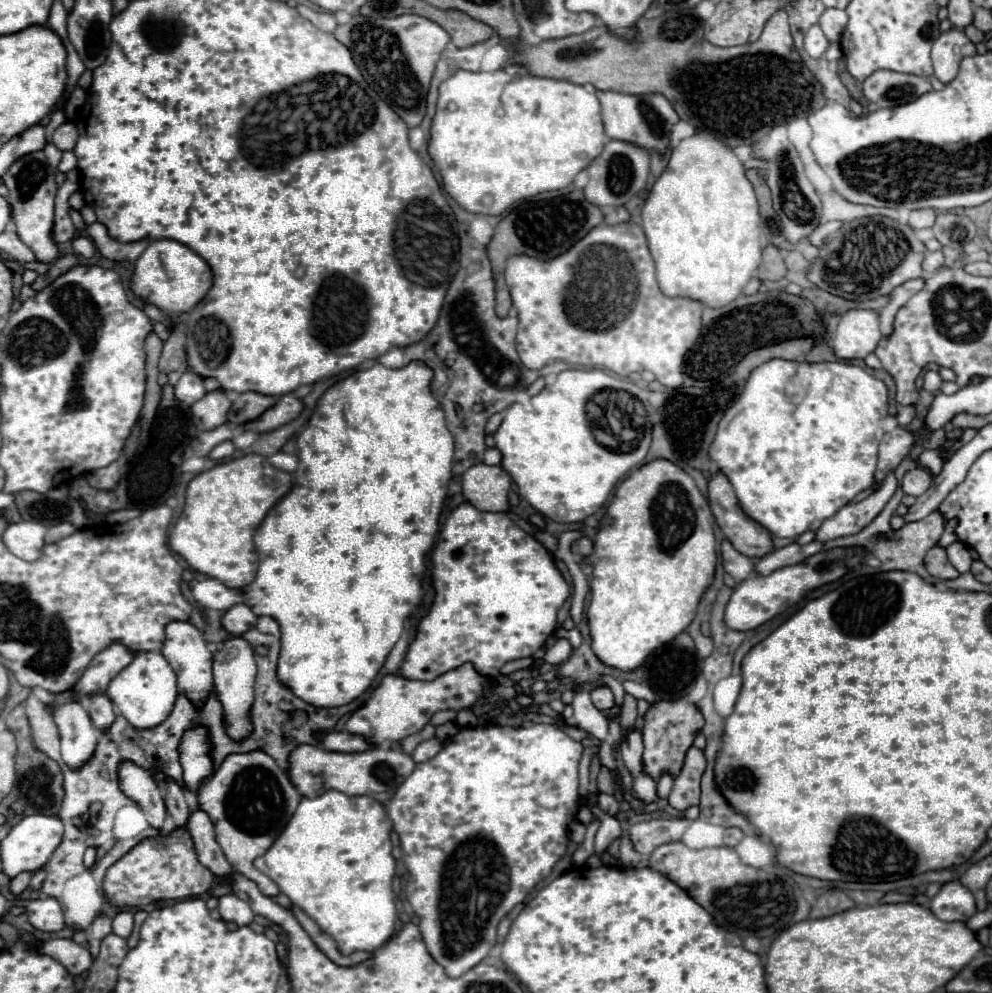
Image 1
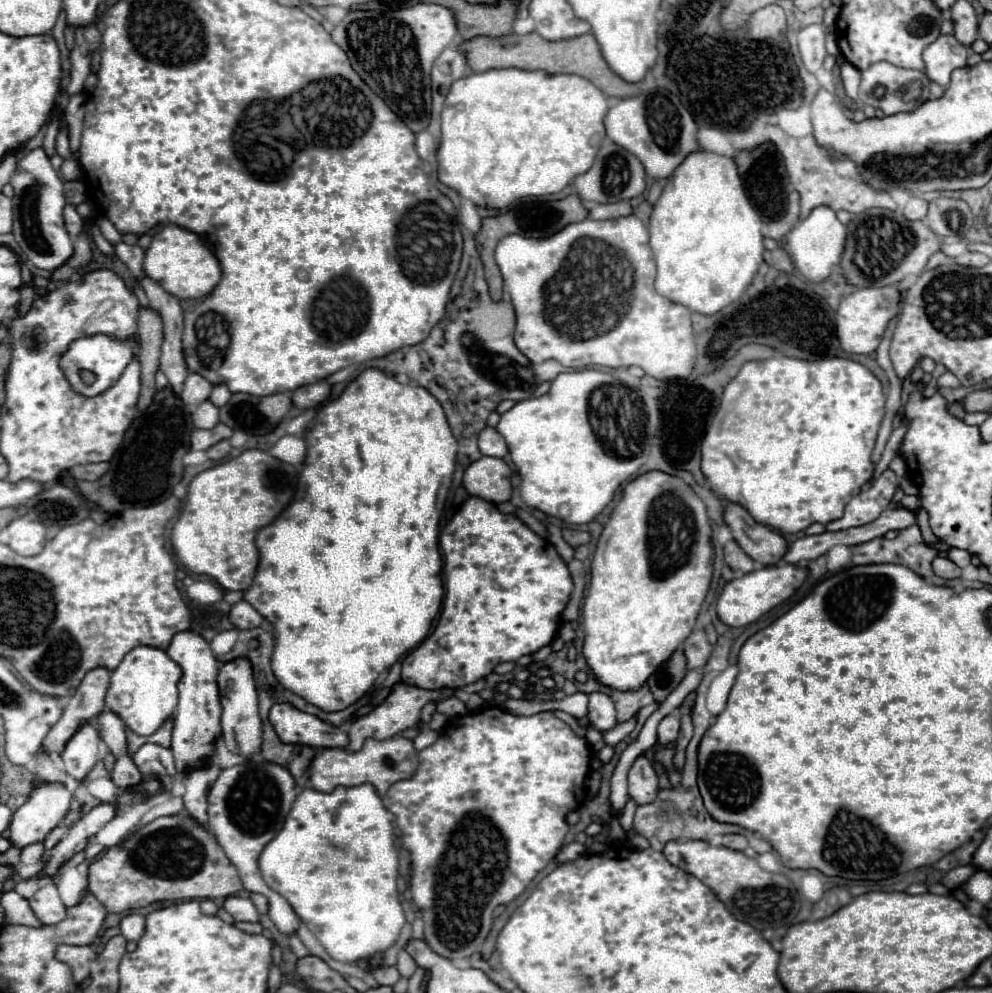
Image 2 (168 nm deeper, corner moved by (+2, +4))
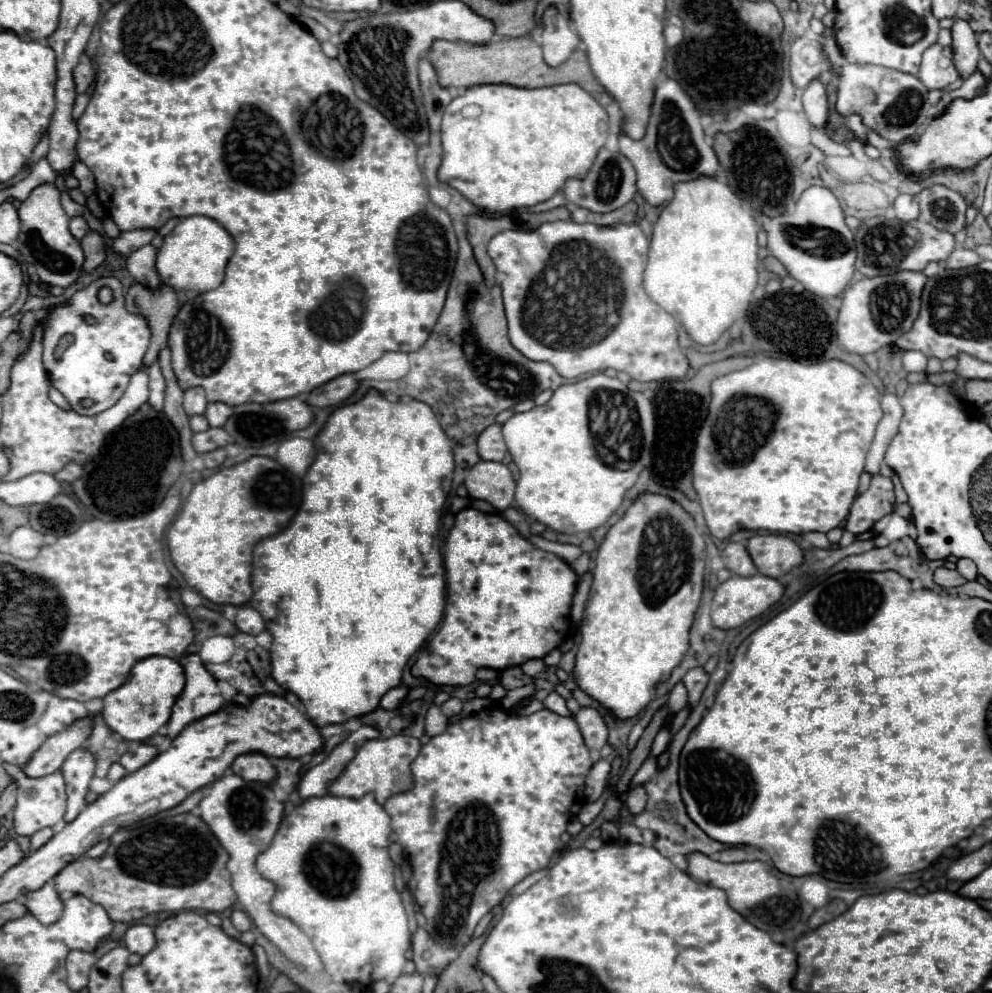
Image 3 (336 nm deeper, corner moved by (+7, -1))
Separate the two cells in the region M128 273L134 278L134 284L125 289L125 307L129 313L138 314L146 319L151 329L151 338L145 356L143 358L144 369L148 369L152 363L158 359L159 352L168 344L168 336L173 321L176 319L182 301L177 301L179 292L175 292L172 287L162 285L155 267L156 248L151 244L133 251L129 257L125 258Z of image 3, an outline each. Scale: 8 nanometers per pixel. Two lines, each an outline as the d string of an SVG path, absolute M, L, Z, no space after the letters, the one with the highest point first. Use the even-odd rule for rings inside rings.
M151 244L133 251L125 258L128 273L134 278L134 282L144 284L147 288L160 288L162 285L155 267L156 248Z
M134 282L125 289L125 307L129 313L146 319L151 329L151 338L143 358L144 369L158 359L159 352L168 344L168 336L182 301L177 301L179 292L172 287L147 288Z

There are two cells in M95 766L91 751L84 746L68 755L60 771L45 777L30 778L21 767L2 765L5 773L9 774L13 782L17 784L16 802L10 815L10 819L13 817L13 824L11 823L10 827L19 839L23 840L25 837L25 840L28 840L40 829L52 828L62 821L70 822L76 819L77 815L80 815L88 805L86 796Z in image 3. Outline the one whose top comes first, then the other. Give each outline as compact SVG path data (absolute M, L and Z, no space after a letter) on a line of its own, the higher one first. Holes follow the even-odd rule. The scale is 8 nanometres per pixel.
M84 746L72 751L65 759L60 772L66 784L67 804L64 816L65 822L73 821L81 811L85 810L88 803L86 796L95 770L95 759L89 748Z
M4 764L2 769L17 784L16 802L10 815L10 819L13 817L13 824L11 823L10 827L20 840L24 837L28 840L36 831L46 827L52 828L64 820L67 795L65 780L60 771L45 777L30 778L21 767Z

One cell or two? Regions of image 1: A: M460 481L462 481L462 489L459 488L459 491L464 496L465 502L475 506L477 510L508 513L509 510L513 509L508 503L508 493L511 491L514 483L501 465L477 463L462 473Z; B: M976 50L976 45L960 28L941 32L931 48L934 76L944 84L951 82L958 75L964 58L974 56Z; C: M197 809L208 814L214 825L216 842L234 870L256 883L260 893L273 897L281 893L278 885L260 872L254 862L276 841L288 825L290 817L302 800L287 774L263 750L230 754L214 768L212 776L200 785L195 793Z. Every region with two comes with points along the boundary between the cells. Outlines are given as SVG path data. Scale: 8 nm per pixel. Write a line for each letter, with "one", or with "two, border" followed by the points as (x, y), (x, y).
A: one
B: one
C: one

